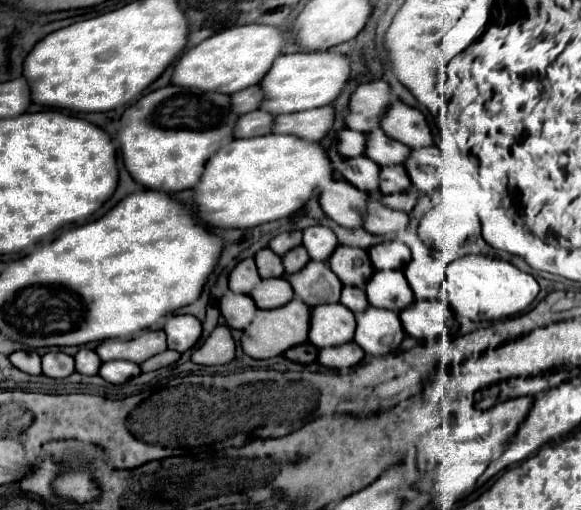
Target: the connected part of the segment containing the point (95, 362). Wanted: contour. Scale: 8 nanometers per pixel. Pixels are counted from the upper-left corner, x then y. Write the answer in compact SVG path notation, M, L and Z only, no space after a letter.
M81 347L79 353L75 355L75 371L81 375L97 375L101 367L101 359L95 351Z

